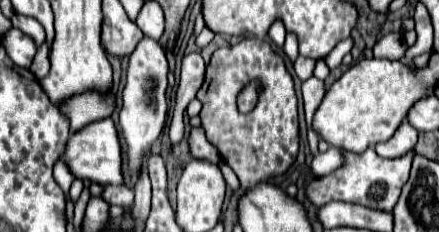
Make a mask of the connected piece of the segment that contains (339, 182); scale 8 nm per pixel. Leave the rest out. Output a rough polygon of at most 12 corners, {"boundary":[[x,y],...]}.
{"boundary":[[374,147],[306,189],[326,201],[392,211],[414,153],[382,159]]}

